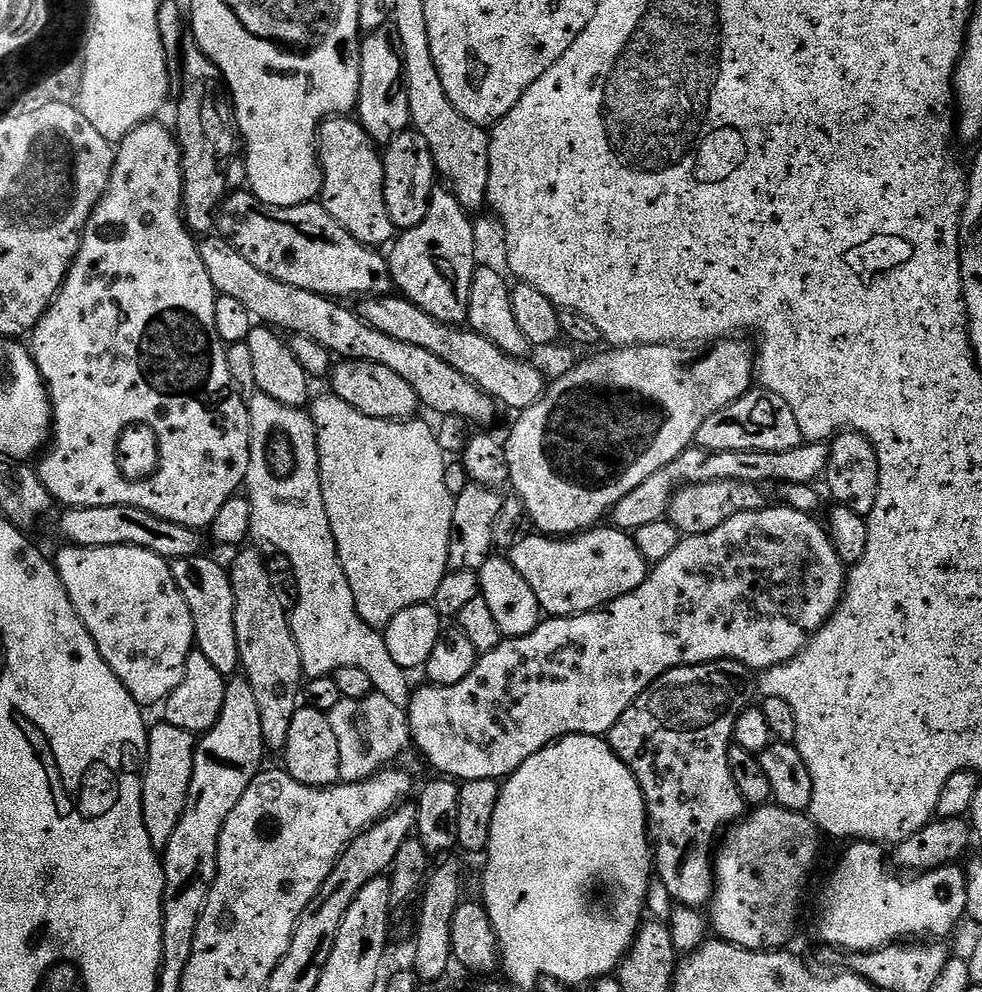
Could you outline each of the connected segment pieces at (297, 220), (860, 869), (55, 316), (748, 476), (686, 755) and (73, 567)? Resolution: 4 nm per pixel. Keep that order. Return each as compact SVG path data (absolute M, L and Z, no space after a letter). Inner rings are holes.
M233 191L216 210L215 231L262 274L329 298L375 298L393 291L388 256L358 242L319 202L279 208L263 204L251 191Z
M852 842L840 856L824 893L820 896L820 936L832 948L845 948L848 954L873 952L889 944L908 942L913 938L944 938L956 928L956 923L966 916L965 869L956 864L931 868L928 872L912 874L905 878L888 870L884 861L885 849L879 844Z
M149 122L140 124L130 134L126 134L126 138L119 141L118 147L115 149L116 161L112 167L110 174L110 182L104 191L104 197L96 203L96 208L90 214L88 221L84 223L84 231L80 237L80 249L78 254L72 260L72 265L68 267L68 274L64 278L64 285L61 286L59 294L52 299L52 304L46 310L46 314L38 321L35 328L30 333L30 351L34 362L40 371L40 377L44 379L48 386L48 399L52 402L52 431L50 433L50 443L47 445L46 451L39 457L38 475L42 486L46 486L46 490L52 495L53 501L57 505L64 508L89 508L90 506L134 506L146 510L150 514L158 514L158 518L166 518L170 522L178 522L182 526L190 526L197 530L211 529L214 518L218 518L218 510L222 510L222 506L226 506L226 502L232 499L241 491L242 485L249 479L250 473L250 442L252 441L252 427L250 426L250 418L248 417L248 405L245 397L238 391L235 384L230 378L230 366L228 365L228 350L222 342L222 338L218 338L218 330L214 326L214 302L217 298L216 287L214 282L210 282L210 274L206 274L206 265L202 263L202 254L200 253L200 245L197 237L189 232L188 225L184 222L184 167L182 166L182 158L180 157L180 144L177 142L171 127L163 128L162 125L156 124L160 122ZM131 424L145 424L150 426L150 430L154 430L154 434L158 438L158 450L160 451L160 461L156 466L155 472L147 476L145 480L128 480L122 473L116 461L116 447L118 446L118 438L125 432Z
M802 442L794 450L781 452L763 452L750 450L749 452L706 452L702 448L690 447L674 462L670 462L658 474L650 474L638 490L630 490L622 502L612 507L610 513L611 527L621 528L623 532L634 534L642 526L650 526L650 522L665 519L668 507L672 505L672 496L687 484L701 484L702 482L718 482L719 480L733 480L734 482L750 482L767 486L776 484L810 484L815 485L816 479L823 477L828 471L827 443L809 444Z
M713 660L711 664L671 668L628 707L606 737L616 757L634 774L644 795L655 875L670 890L673 901L686 908L703 909L711 901L714 845L721 833L746 812L742 794L738 794L734 778L730 778L728 751L734 743L732 735L740 713L753 703L752 692L754 696L753 669L737 660Z
M64 546L54 556L54 563L78 618L82 618L90 638L94 638L94 646L98 646L98 654L102 654L106 666L118 674L122 686L126 686L137 704L163 705L164 699L178 690L178 682L182 682L186 670L186 658L196 643L194 618L190 618L190 606L186 606L186 598L182 598L174 582L171 563L138 546Z

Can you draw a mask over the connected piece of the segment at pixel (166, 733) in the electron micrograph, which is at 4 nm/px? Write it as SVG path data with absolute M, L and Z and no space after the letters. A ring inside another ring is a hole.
M157 722L149 727L148 753L142 773L142 818L146 822L146 834L150 834L150 842L157 850L164 849L170 838L174 838L174 830L178 830L178 822L186 810L197 743L197 737L193 733L178 730L178 726Z

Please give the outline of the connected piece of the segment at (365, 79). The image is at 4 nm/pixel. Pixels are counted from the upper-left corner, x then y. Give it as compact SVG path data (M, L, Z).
M391 23L367 33L360 42L360 97L354 109L361 126L377 145L387 145L398 134L409 131L410 102L404 85L402 38Z

